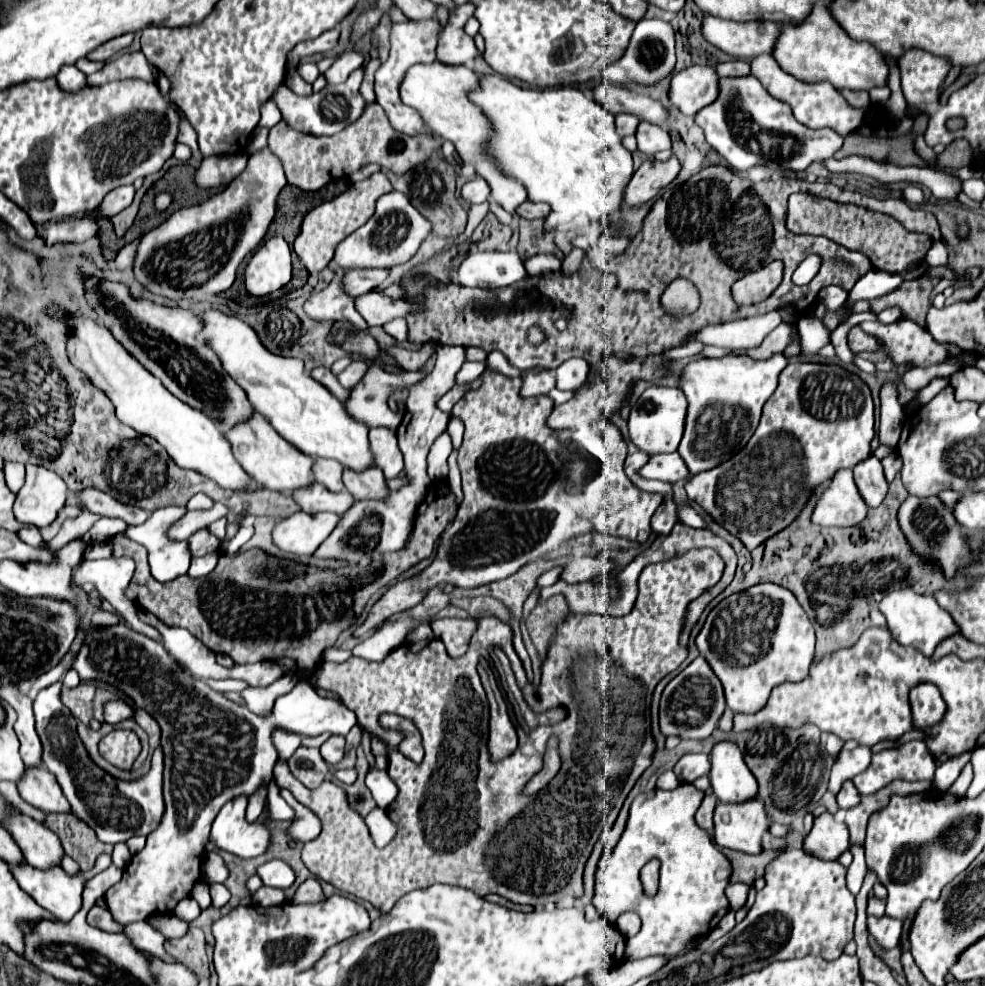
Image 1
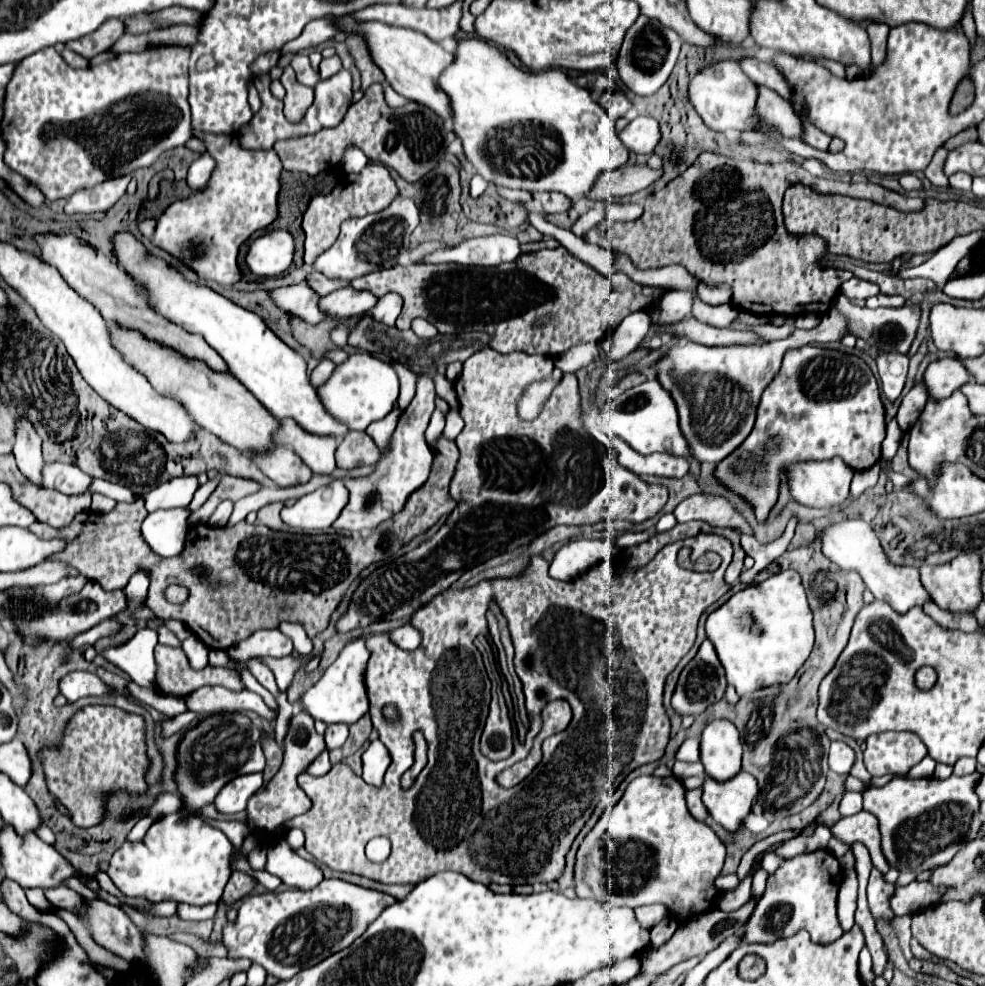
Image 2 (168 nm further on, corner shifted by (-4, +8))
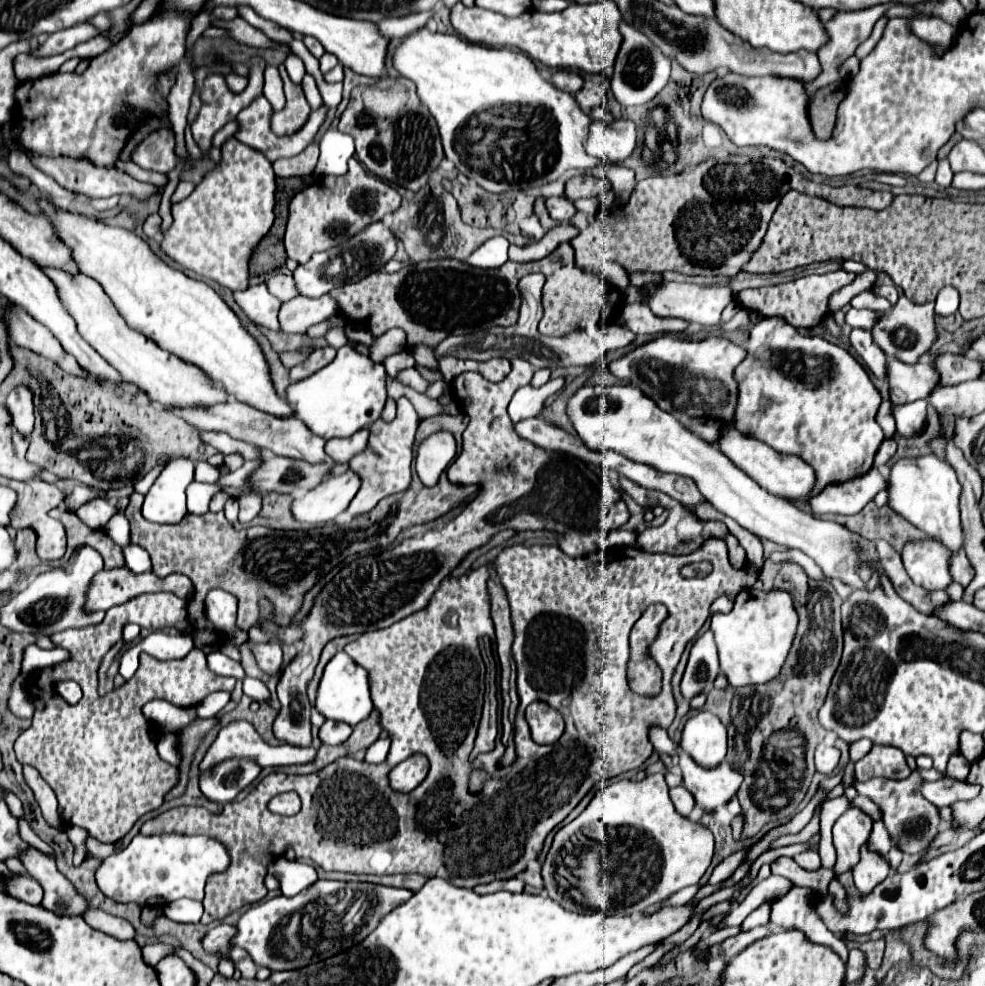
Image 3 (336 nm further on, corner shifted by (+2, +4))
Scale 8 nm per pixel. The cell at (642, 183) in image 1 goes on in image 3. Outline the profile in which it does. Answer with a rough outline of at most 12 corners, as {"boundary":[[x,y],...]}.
{"boundary":[[595,175],[573,177],[565,183],[565,197],[597,197],[609,185]]}

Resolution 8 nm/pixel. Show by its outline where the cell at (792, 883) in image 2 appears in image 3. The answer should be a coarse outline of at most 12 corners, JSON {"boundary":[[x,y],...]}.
{"boundary":[[793,887],[773,903],[771,923],[801,929],[809,941],[849,950],[813,913],[817,895]]}

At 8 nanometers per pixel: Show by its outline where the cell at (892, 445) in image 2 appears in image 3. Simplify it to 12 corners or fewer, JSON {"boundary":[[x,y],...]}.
{"boundary":[[927,401],[895,405],[897,433],[921,435],[925,429]]}

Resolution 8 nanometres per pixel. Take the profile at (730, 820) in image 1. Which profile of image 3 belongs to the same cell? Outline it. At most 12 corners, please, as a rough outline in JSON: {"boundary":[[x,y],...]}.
{"boundary":[[679,751],[683,785],[707,813],[743,781],[725,761],[705,769]]}

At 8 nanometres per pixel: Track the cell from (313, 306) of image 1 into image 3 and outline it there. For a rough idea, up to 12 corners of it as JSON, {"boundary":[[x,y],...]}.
{"boundary":[[255,285],[233,299],[255,325],[279,331],[281,301]]}

